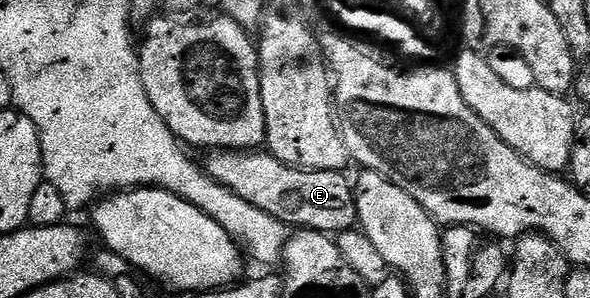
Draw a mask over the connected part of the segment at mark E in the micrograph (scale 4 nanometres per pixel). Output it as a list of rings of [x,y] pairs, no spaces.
[[[256,149],[246,153],[242,151],[212,151],[206,156],[205,170],[209,177],[213,177],[221,185],[225,185],[227,189],[233,189],[235,193],[241,196],[245,201],[249,201],[251,205],[257,205],[257,209],[261,209],[265,213],[269,213],[273,217],[277,217],[277,221],[287,224],[291,229],[306,229],[309,231],[322,231],[324,233],[338,233],[341,231],[350,231],[358,224],[359,214],[357,213],[357,205],[355,204],[355,189],[352,180],[347,180],[348,177],[342,171],[306,171],[300,167],[290,167],[281,161],[277,161],[277,157],[273,157],[266,150]]]

